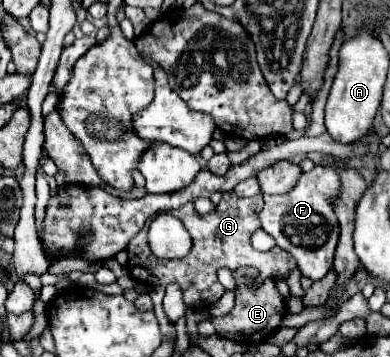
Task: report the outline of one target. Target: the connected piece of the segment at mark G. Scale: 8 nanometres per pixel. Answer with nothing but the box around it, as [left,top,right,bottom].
[126,193,296,307]

